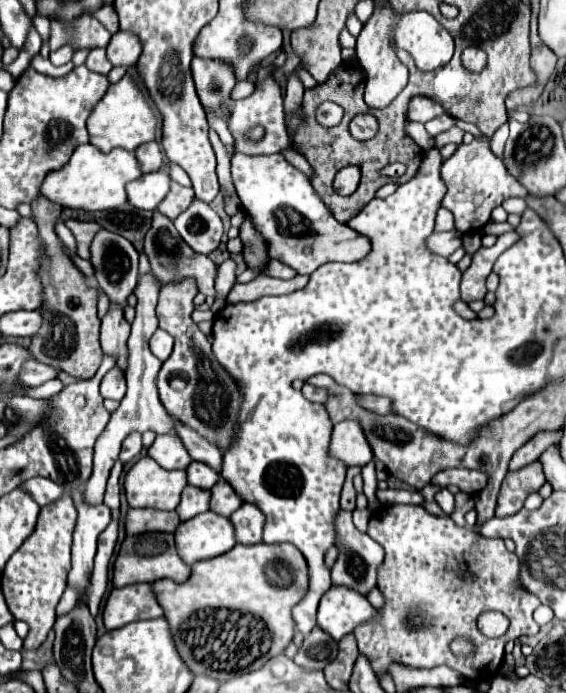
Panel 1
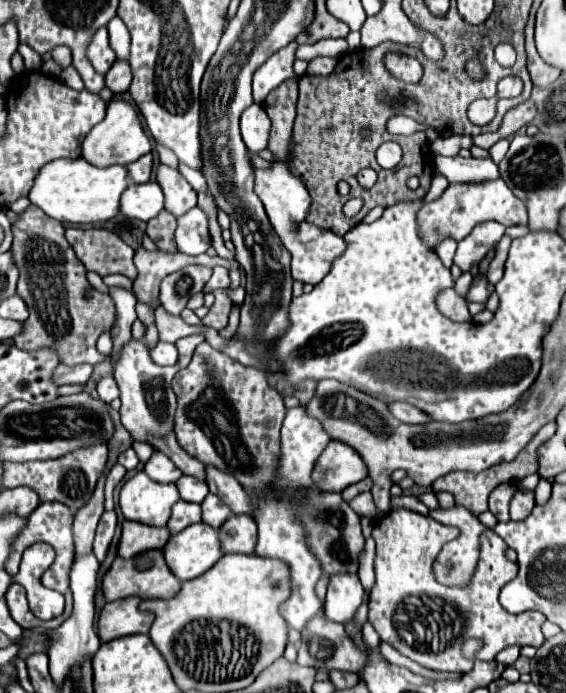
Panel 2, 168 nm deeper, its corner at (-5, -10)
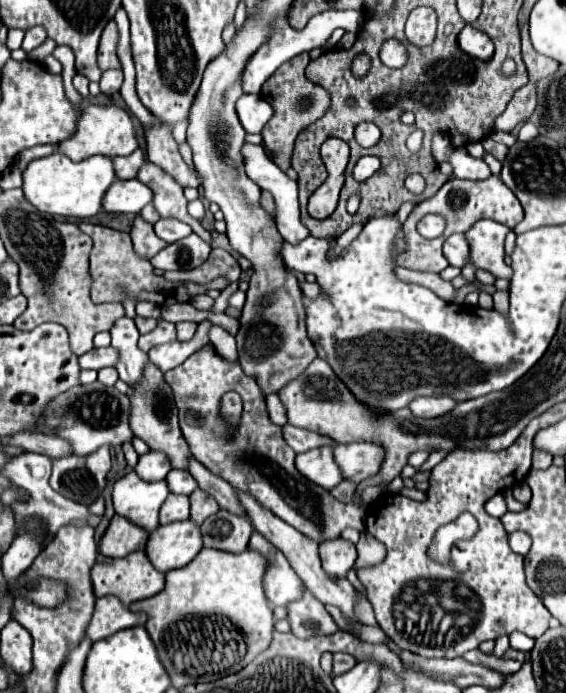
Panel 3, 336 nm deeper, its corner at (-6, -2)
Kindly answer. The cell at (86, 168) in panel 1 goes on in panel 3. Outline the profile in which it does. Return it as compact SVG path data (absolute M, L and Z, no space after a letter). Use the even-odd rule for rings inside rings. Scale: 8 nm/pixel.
M55 151L49 157L35 159L23 173L23 193L39 211L63 217L87 219L103 209L103 197L111 183L117 179L111 157L95 155L85 161L71 161L67 155Z

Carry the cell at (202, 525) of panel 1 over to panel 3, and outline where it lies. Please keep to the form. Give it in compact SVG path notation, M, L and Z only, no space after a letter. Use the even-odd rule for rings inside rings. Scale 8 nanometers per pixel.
M175 521L169 525L159 525L151 535L145 547L151 563L163 573L171 569L185 567L191 563L203 549L201 529L189 521Z

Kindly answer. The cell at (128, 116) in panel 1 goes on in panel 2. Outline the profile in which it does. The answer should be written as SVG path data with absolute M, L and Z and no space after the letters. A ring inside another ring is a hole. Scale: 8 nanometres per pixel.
M110 101L104 121L100 121L82 141L82 159L86 159L88 163L96 167L128 165L136 161L138 157L150 153L150 149L152 149L152 143L142 129L138 111L126 101Z

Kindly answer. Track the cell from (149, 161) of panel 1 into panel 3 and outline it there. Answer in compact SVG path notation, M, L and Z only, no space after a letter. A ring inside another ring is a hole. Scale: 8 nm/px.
M137 149L127 157L115 157L113 163L115 163L115 171L117 171L119 179L133 179L133 177L137 177L137 171L145 163L145 153L141 149Z

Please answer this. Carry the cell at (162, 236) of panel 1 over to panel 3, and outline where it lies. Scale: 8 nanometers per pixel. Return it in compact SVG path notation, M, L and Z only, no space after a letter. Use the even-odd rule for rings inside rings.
M147 161L137 173L137 179L153 189L153 195L155 195L153 205L161 217L173 217L184 221L204 241L211 242L211 232L204 229L201 223L188 213L188 201L183 195L183 189L173 179L169 179L165 171L161 171L159 167L153 167L153 163Z

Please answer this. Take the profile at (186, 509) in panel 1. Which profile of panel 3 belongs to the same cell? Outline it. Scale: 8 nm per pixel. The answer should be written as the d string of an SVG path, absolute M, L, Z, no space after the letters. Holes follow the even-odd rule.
M169 495L167 501L161 507L159 519L163 525L173 523L173 521L183 521L189 519L189 497L185 495Z

